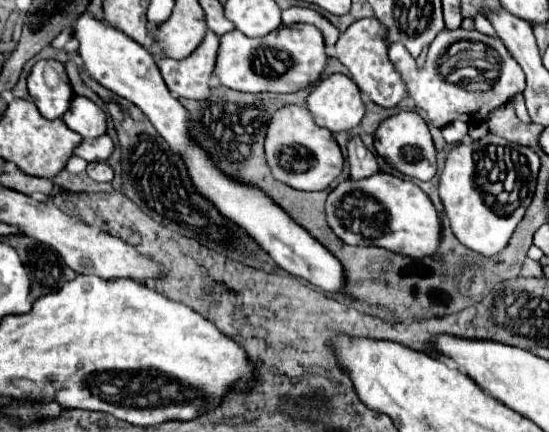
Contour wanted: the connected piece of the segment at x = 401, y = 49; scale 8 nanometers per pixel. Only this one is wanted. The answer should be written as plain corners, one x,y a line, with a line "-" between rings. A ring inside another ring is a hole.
459,28
459,30
443,30
443,32
439,32
437,38
431,42
423,66
417,66
417,60
413,60
413,56
409,54
409,50
407,50
403,44
395,42
395,44
391,44
391,48
389,48
389,58
391,58
391,62
397,66
397,70
401,72
401,76
403,76
403,80
405,80
405,84
407,84
409,96
415,100
415,104
417,104
419,108
423,108
423,110
429,114
431,124
437,126
437,128
445,128
449,122
459,120
459,116
467,116
467,118
473,118
475,122
483,122
483,120
489,116
491,110
503,106
503,104
505,104
507,100
511,100
517,92
523,92
523,90
525,90
523,70
521,70
521,66
511,58
511,54
507,52
507,48
503,46
503,58
501,58
501,52
495,52
489,44
485,44
485,46
487,46
487,48
491,50
491,54
497,58
495,78
493,78
493,86
491,86
489,90
465,90
465,88
461,88
461,86
457,86
457,84
445,82
445,80
439,76
439,70
437,70
439,60
441,60
443,54
447,54
447,50
449,50
449,47
453,43
460,40
467,40
467,38
483,40
483,44
485,44
485,40
497,40
497,38
485,36
485,34
477,32
477,30
475,30
475,34
473,34
473,30
463,30
463,28

